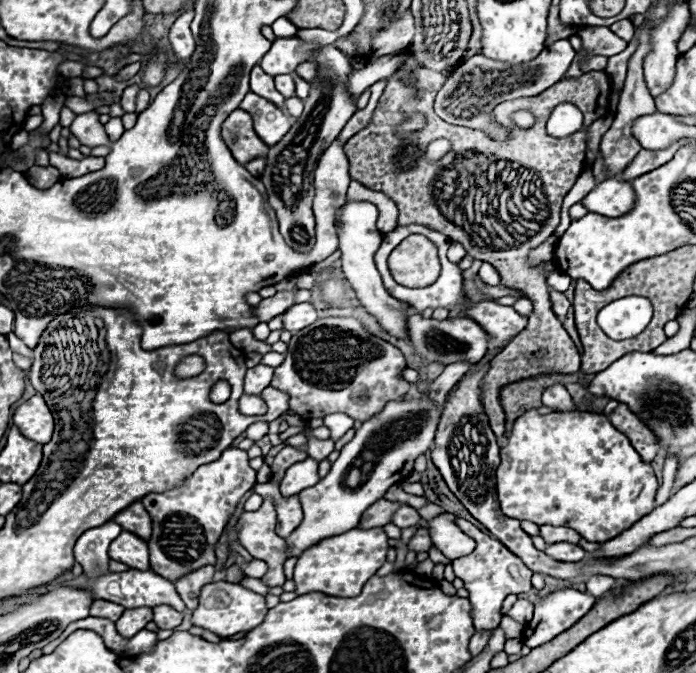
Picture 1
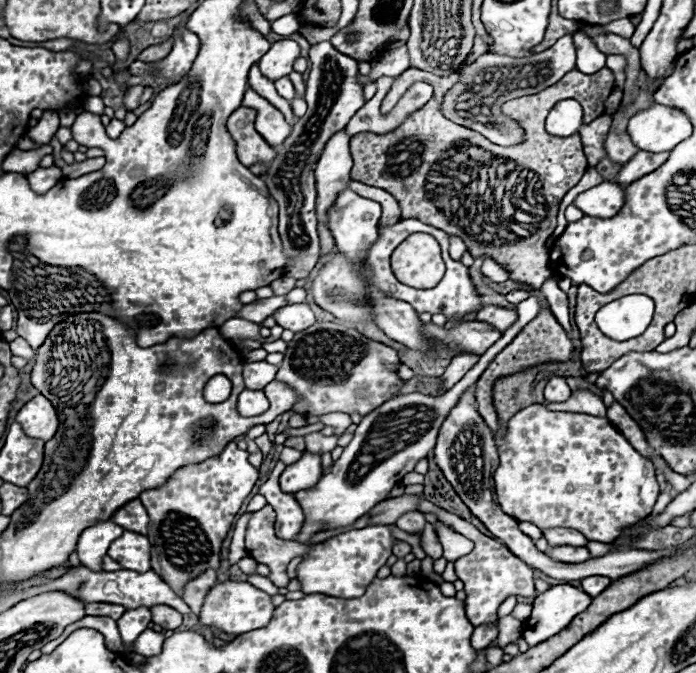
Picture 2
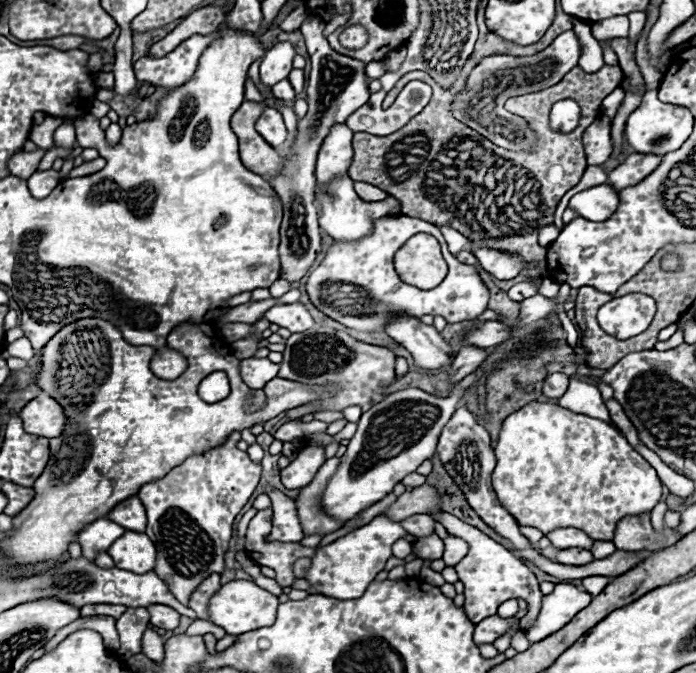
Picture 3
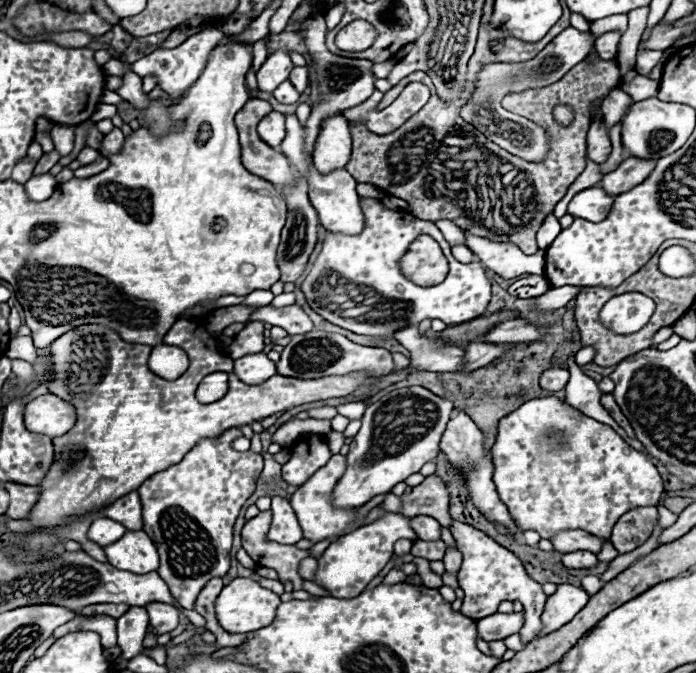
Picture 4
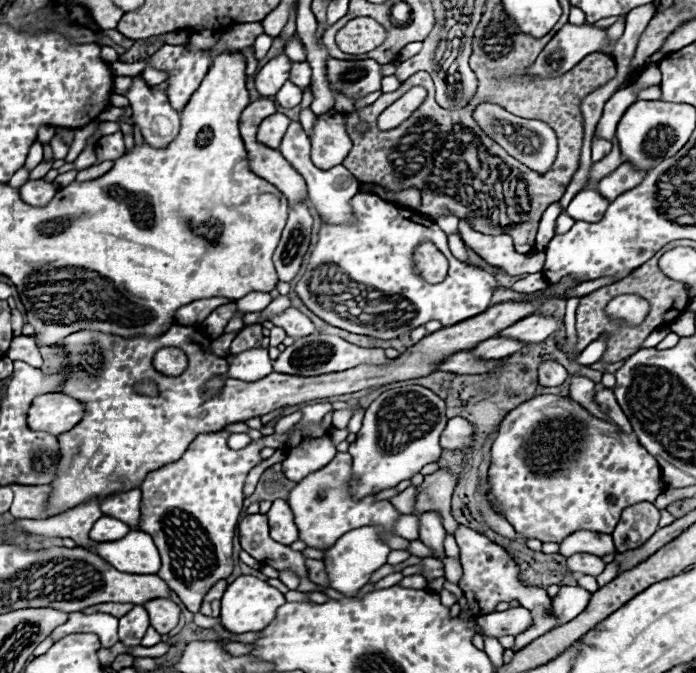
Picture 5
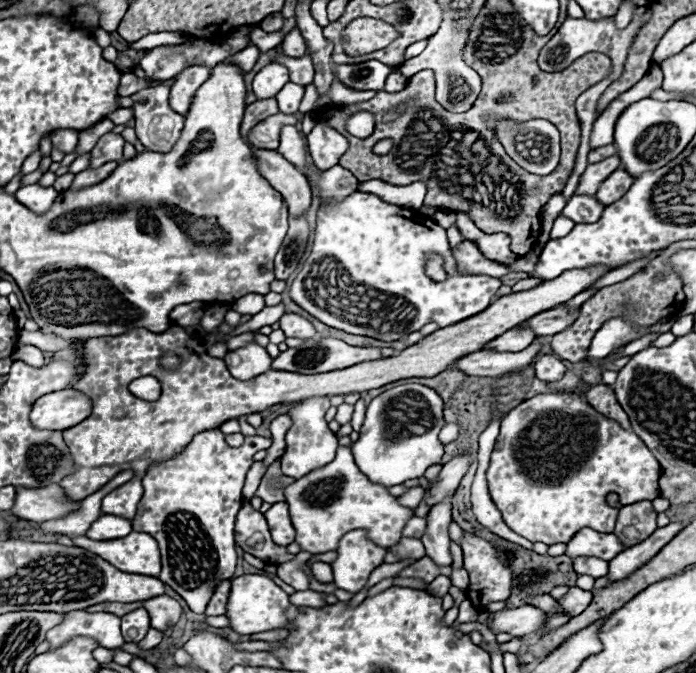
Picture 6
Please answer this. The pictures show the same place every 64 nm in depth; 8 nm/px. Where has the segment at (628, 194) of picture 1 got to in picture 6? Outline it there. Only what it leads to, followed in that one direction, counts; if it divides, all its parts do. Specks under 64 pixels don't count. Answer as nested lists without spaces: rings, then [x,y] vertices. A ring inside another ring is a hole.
[[[578,194],[572,196],[566,204],[566,208],[562,210],[562,216],[578,222],[596,222],[602,216],[604,206],[598,202],[598,198],[588,196],[588,194]]]

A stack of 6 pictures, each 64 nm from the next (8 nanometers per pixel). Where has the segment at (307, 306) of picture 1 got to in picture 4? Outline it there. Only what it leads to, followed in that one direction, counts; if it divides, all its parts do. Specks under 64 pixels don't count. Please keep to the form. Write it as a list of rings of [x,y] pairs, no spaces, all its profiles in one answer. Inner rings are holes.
[[[264,306],[252,314],[250,320],[260,320],[270,326],[280,326],[288,330],[288,334],[306,334],[314,328],[312,320],[308,314],[298,306],[284,306],[284,308],[274,308],[274,306]]]

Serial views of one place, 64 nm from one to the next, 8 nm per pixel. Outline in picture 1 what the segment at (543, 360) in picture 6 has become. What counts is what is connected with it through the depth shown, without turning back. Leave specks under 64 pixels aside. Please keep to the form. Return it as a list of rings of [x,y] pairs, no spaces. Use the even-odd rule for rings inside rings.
[[[560,384],[548,388],[544,392],[542,402],[544,402],[544,406],[552,408],[552,412],[574,412],[576,410],[576,404],[574,404],[570,392]]]

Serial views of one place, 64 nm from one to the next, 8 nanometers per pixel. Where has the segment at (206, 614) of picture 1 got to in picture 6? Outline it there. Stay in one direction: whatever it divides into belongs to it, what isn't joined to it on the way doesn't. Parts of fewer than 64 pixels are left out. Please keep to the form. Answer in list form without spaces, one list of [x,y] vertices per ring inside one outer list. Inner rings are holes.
[[[244,574],[232,580],[232,590],[228,596],[228,608],[226,616],[230,620],[230,628],[238,634],[256,634],[274,630],[286,624],[284,610],[290,606],[288,594],[280,590],[268,576],[260,574]]]

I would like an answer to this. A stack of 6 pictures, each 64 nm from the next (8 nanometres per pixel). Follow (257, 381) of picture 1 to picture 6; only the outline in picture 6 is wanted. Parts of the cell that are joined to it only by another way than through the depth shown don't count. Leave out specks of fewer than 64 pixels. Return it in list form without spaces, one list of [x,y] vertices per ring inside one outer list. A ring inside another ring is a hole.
[[[248,344],[244,348],[232,350],[222,358],[230,370],[230,374],[238,380],[250,380],[258,374],[264,374],[272,366],[272,358],[268,356],[266,348],[258,344]]]

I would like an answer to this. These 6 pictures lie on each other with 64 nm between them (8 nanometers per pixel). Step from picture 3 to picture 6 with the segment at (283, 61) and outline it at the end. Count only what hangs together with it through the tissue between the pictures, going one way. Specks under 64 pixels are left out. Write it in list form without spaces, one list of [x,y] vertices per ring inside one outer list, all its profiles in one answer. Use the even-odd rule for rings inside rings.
[[[270,62],[268,66],[264,66],[252,82],[252,90],[256,94],[258,100],[266,100],[266,98],[274,98],[278,94],[278,90],[282,90],[282,86],[288,82],[288,70],[286,66],[278,64],[278,62]]]

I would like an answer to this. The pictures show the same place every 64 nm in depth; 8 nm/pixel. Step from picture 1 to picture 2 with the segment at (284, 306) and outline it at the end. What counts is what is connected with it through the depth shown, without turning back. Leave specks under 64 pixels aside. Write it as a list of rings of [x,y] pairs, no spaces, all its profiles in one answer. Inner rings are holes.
[[[272,296],[272,298],[264,298],[264,300],[256,300],[252,304],[246,304],[240,312],[238,318],[262,324],[266,318],[270,318],[274,314],[274,310],[280,310],[280,306],[286,306],[288,300],[286,296]]]

